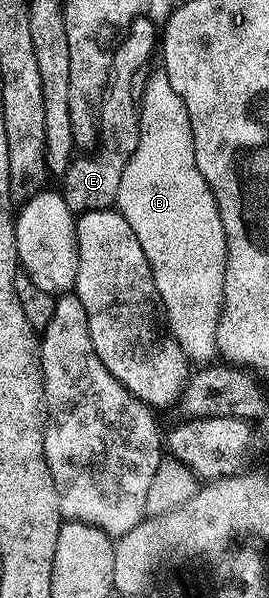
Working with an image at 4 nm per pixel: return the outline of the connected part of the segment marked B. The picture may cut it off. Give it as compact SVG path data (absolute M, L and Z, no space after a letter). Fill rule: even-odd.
M161 67L154 68L146 81L141 103L139 143L119 182L116 208L123 219L131 223L131 231L135 231L139 238L143 255L147 255L147 263L151 263L169 332L179 347L183 347L190 362L212 362L218 356L217 328L221 307L225 303L225 232L221 229L215 195L195 163L195 143L191 135L191 119L187 119L187 107L183 107L183 99L179 99L175 87L171 87L171 79L167 79Z

